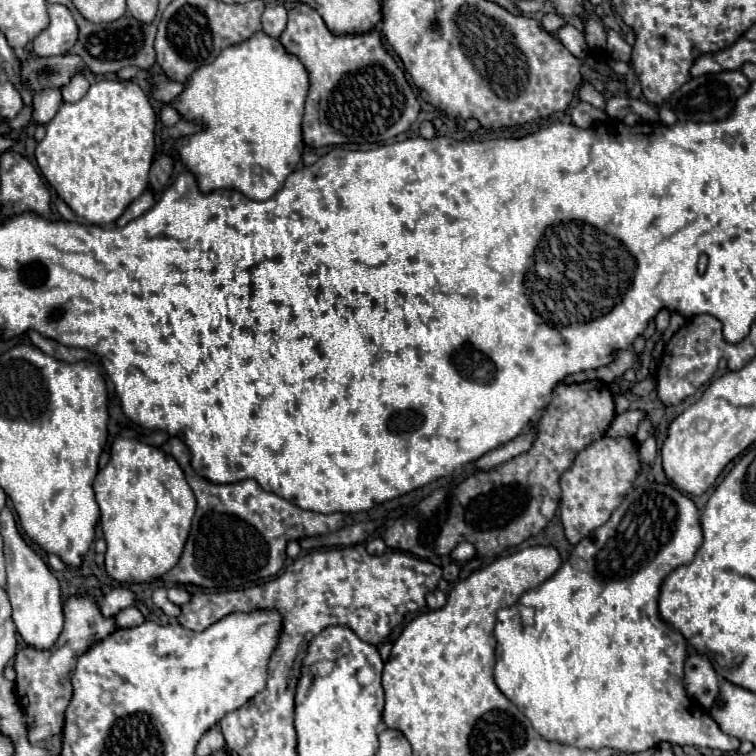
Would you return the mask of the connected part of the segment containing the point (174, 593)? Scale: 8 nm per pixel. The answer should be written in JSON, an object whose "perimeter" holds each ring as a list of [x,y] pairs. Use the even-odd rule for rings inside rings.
{"perimeter":[[[170,587],[168,589],[168,599],[174,603],[174,605],[184,605],[190,601],[190,593],[184,589],[184,587]]]}

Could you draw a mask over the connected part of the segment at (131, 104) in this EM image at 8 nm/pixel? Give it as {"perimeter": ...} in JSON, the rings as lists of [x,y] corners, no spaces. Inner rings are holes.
{"perimeter":[[[100,79],[90,85],[80,101],[62,103],[54,119],[46,125],[46,137],[36,147],[36,161],[46,181],[78,217],[92,225],[108,225],[114,223],[148,187],[148,171],[156,153],[154,127],[156,115],[150,99],[134,81]]]}

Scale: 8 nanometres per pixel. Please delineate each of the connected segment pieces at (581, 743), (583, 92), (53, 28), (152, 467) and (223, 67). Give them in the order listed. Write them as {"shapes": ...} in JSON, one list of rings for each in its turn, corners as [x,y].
{"shapes":[[[[642,481],[638,483],[622,501],[622,505],[610,515],[610,519],[594,529],[588,537],[584,537],[572,551],[570,559],[544,583],[540,583],[536,589],[526,591],[520,597],[522,605],[530,605],[536,609],[534,615],[534,625],[526,627],[522,625],[522,621],[518,619],[516,613],[516,605],[514,607],[506,607],[498,611],[498,623],[494,629],[494,637],[498,641],[496,645],[496,667],[494,667],[494,679],[498,689],[530,719],[532,727],[550,741],[560,741],[560,743],[568,743],[574,745],[578,749],[614,749],[618,753],[640,753],[640,751],[648,751],[652,747],[656,747],[658,743],[666,741],[670,745],[692,745],[692,747],[710,747],[710,749],[720,749],[720,751],[736,751],[740,747],[740,741],[728,733],[724,733],[716,721],[710,717],[708,711],[698,709],[692,699],[686,693],[686,683],[684,683],[684,659],[686,659],[686,639],[668,627],[668,623],[660,617],[658,613],[658,595],[660,595],[660,585],[664,581],[664,577],[674,571],[680,565],[688,565],[694,559],[694,553],[698,551],[698,547],[702,545],[702,525],[700,525],[700,513],[698,507],[694,505],[692,499],[688,499],[684,493],[680,493],[674,485],[670,483],[656,483],[656,481]]],[[[582,83],[582,85],[578,87],[578,97],[580,97],[582,101],[598,107],[598,109],[604,109],[604,97],[602,97],[602,93],[598,93],[590,83]]],[[[48,5],[50,25],[32,41],[38,57],[64,55],[78,39],[78,25],[64,5]]],[[[124,427],[112,441],[108,465],[96,475],[94,499],[100,507],[100,523],[108,543],[106,571],[112,579],[150,583],[178,563],[194,517],[196,499],[172,455],[138,441],[136,431]]],[[[256,33],[250,39],[226,47],[218,59],[206,67],[198,67],[186,81],[186,89],[172,99],[172,107],[182,119],[200,123],[204,129],[190,137],[180,137],[174,145],[184,167],[196,177],[198,189],[210,193],[216,189],[236,189],[248,199],[266,201],[282,189],[284,179],[296,169],[302,157],[302,115],[308,93],[308,71],[296,55],[290,55],[282,43],[266,33]]]]}

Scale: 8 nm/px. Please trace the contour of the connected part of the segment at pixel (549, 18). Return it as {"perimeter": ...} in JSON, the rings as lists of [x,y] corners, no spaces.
{"perimeter":[[[548,13],[548,15],[544,15],[542,25],[546,27],[546,31],[556,33],[560,27],[564,27],[564,25],[566,25],[566,19],[564,19],[562,15],[558,15],[558,13]]]}

